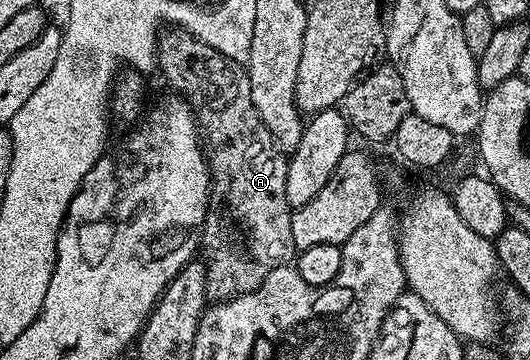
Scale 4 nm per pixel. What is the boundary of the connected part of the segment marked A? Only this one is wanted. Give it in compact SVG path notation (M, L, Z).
M165 29L157 40L157 62L172 90L189 103L197 119L203 140L205 157L209 161L209 212L201 226L200 250L206 267L206 297L210 304L225 303L228 299L251 293L277 267L286 266L294 258L295 248L291 237L293 211L287 201L285 178L287 163L274 143L267 125L251 101L249 72L231 57L223 57L211 45L203 45L191 33L180 29Z

